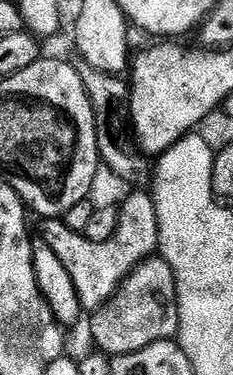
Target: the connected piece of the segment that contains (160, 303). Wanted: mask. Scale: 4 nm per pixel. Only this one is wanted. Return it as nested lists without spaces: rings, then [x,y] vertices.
[[[161,258],[144,260],[92,316],[95,316],[91,320],[94,347],[112,358],[145,350],[153,342],[175,340],[179,335],[179,307],[175,301],[173,270]]]

